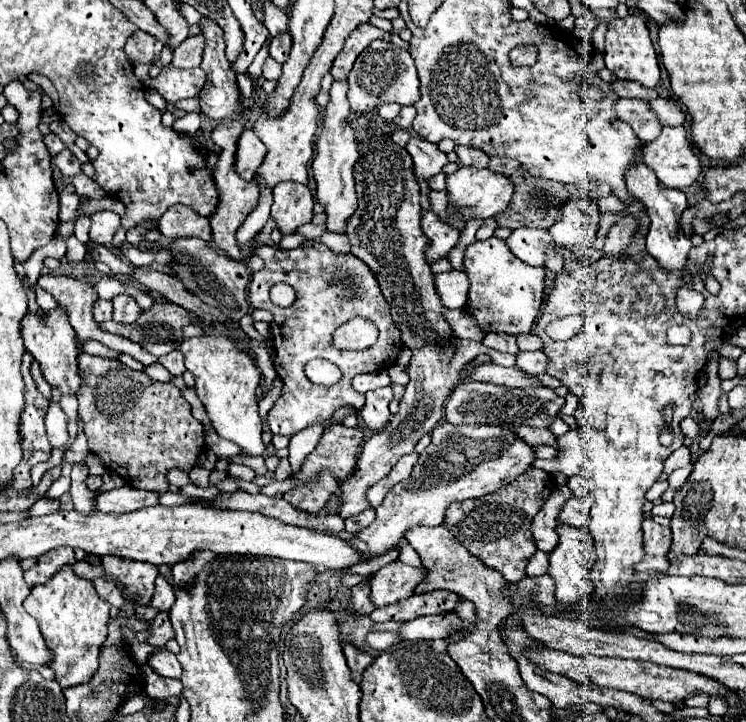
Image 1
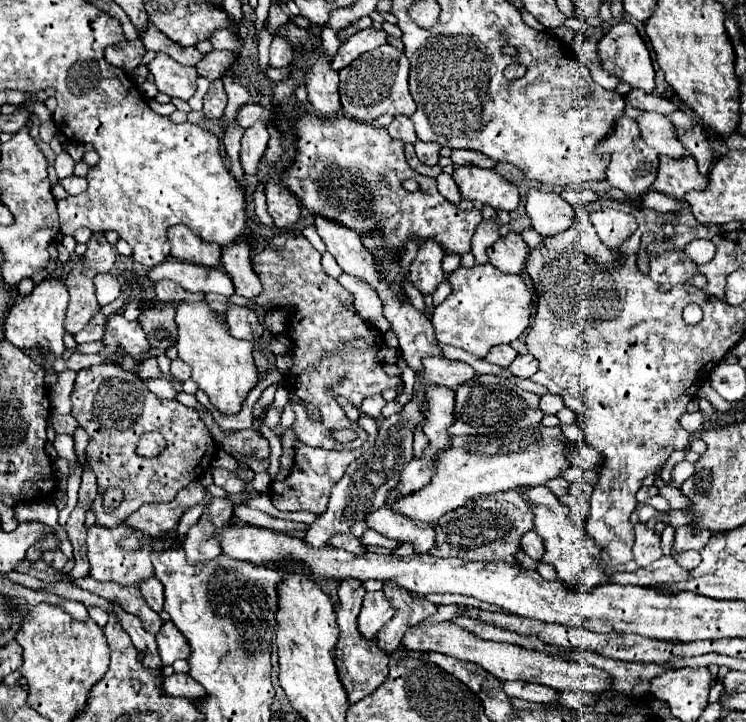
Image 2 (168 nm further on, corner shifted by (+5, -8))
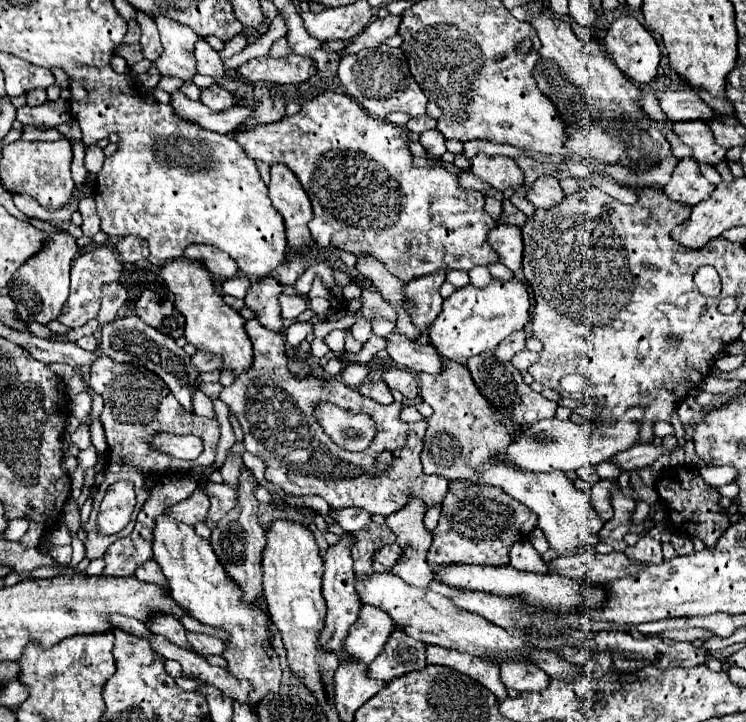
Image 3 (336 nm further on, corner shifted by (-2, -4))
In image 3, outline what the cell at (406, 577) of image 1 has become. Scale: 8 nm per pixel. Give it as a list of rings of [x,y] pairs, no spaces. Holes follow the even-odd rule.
[[[363,606],[359,620],[351,624],[347,638],[343,640],[343,656],[361,664],[373,662],[383,650],[393,628],[395,624],[387,616],[387,612],[375,606]]]

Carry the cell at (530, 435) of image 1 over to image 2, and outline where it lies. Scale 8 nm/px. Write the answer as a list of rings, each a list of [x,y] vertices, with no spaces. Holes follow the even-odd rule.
[[[568,442],[568,462],[580,470],[596,470],[602,464],[602,456],[584,442]]]

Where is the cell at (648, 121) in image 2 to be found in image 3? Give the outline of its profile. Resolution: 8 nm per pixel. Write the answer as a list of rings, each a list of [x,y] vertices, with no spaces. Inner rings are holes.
[[[675,122],[673,132],[681,138],[681,142],[689,144],[695,152],[695,158],[705,164],[719,164],[725,160],[727,150],[715,144],[711,136],[711,128],[705,122]]]

